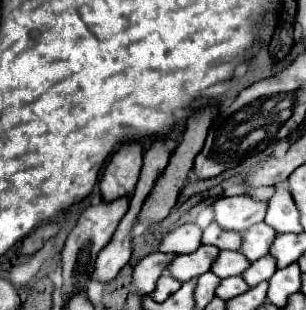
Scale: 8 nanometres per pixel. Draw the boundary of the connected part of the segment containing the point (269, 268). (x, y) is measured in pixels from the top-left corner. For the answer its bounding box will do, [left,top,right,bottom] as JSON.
[243,256,277,286]

